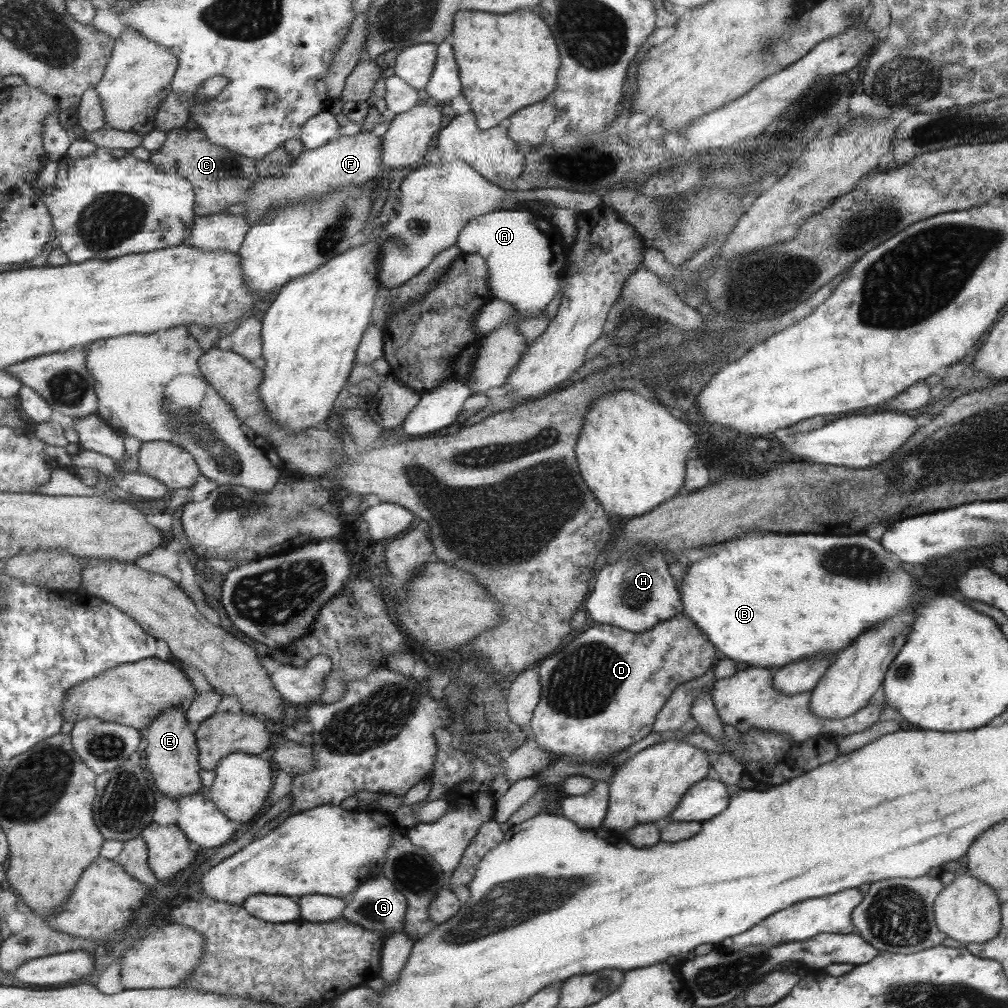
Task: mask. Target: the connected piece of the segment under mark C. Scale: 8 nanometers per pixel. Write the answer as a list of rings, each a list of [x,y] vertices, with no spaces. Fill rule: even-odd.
[[[184,126],[168,131],[160,149],[150,152],[148,158],[159,170],[188,179],[195,194],[194,212],[201,216],[221,213],[230,204],[247,201],[247,192],[253,183],[260,181],[261,177],[272,177],[292,165],[294,160],[282,147],[272,150],[261,159],[247,158],[210,142],[203,131],[187,130]]]

